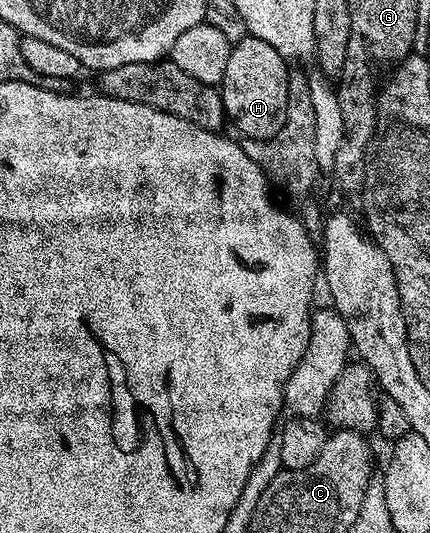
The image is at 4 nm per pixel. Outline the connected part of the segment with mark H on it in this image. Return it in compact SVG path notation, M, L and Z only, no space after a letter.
M254 36L243 37L235 42L230 51L230 59L226 59L226 75L219 83L220 98L224 104L224 111L229 122L236 124L238 132L245 138L267 142L278 131L282 131L282 123L286 123L286 99L288 98L289 62L270 43L262 43L262 39Z

